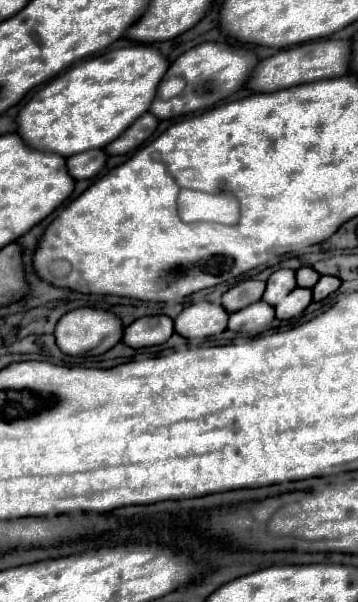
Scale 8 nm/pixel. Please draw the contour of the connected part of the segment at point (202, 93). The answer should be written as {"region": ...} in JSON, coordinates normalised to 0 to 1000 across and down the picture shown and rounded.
{"region":[[[564,71],[520,88],[508,88],[464,118],[464,128],[514,128],[520,131],[520,145],[503,158],[458,168],[458,164],[436,164],[419,174],[419,188],[430,194],[441,194],[447,201],[458,198],[492,198],[542,184],[570,184],[592,174],[603,174],[609,168],[631,164],[637,158],[659,154],[665,148],[676,148],[682,135],[693,135],[709,108],[721,105],[715,91],[704,85],[670,81],[670,78],[648,78],[631,71]]]}

